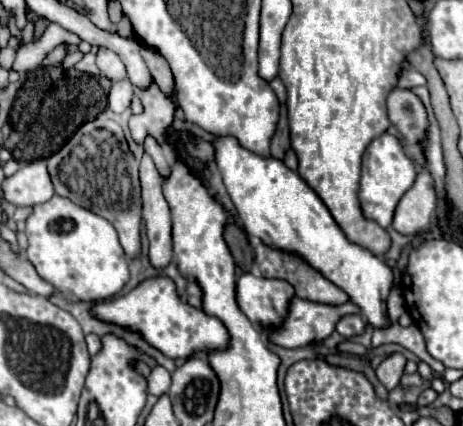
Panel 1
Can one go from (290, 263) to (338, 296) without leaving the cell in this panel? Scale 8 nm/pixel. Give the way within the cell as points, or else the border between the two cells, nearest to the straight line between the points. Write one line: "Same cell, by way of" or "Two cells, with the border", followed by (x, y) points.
Same cell, by way of (313, 281)

